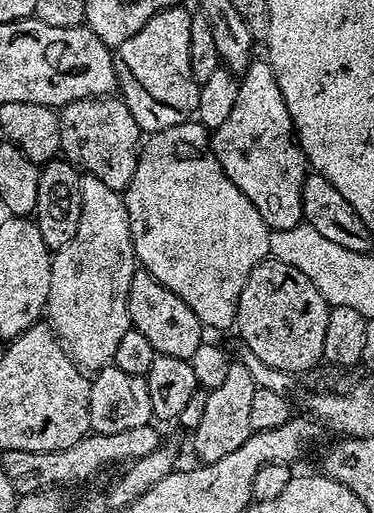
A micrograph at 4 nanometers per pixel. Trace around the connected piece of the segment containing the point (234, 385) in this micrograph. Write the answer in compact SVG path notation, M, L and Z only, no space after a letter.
M236 360L230 361L223 384L207 393L207 404L199 428L191 432L193 450L201 457L198 459L202 463L223 460L223 456L235 452L235 448L239 448L239 444L246 442L250 434L254 433L251 428L251 400L255 397L257 387L243 364Z

